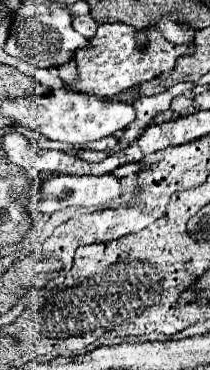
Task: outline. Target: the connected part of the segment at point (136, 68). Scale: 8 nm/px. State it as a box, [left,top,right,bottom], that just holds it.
[73,23,193,97]

